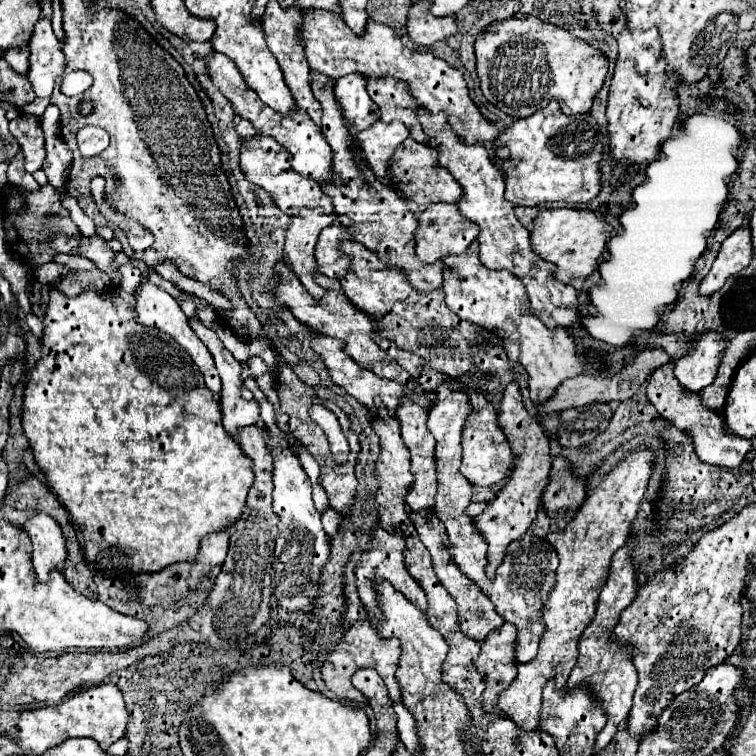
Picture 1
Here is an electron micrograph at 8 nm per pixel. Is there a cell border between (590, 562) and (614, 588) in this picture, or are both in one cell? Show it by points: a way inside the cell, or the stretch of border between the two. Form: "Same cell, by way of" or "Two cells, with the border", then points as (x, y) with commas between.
Two cells, with the border (577, 659), (579, 640), (585, 628), (595, 617), (597, 598), (609, 577), (613, 556), (620, 547), (626, 544), (629, 538)

